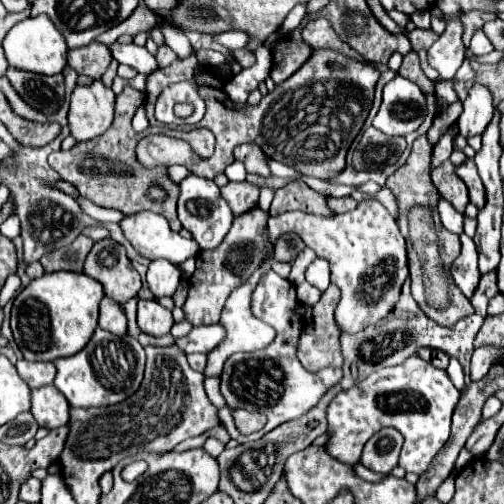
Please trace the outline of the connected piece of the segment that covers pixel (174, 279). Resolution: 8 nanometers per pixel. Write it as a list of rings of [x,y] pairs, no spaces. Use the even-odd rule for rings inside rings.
[[[155,259],[149,263],[147,283],[149,283],[149,289],[153,291],[155,297],[173,295],[173,291],[179,285],[179,277],[181,277],[179,267],[169,263],[167,259]]]

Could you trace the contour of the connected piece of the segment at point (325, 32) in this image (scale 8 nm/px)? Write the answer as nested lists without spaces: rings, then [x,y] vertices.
[[[325,17],[311,19],[311,21],[303,27],[301,37],[303,37],[303,41],[305,41],[307,45],[311,45],[311,47],[315,47],[315,49],[317,49],[317,47],[333,47],[333,49],[345,53],[345,55],[351,57],[351,59],[361,59],[361,57],[357,57],[357,51],[353,51],[347,43],[343,43],[343,41],[337,37],[337,33],[331,29],[331,21],[325,19]]]

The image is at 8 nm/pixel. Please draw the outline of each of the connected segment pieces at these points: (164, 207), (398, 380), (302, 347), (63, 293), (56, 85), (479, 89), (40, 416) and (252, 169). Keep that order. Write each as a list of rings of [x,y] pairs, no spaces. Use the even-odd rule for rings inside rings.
[[[127,84],[123,93],[117,95],[113,125],[97,139],[81,141],[69,151],[51,153],[49,155],[49,165],[59,173],[59,177],[63,181],[75,185],[77,191],[85,199],[97,203],[99,207],[117,209],[123,215],[133,215],[133,213],[143,211],[143,209],[157,211],[157,213],[165,215],[165,219],[169,221],[169,227],[179,227],[181,229],[181,221],[177,219],[177,185],[167,181],[167,177],[165,177],[167,167],[145,169],[135,157],[135,145],[139,143],[139,139],[152,134],[152,127],[142,133],[136,133],[131,127],[131,119],[133,119],[135,111],[139,109],[139,105],[143,103],[145,97],[145,93],[133,89],[131,85]],[[151,185],[157,185],[157,187],[165,189],[167,197],[163,201],[149,199],[147,191],[149,191]]]
[[[413,355],[401,365],[381,369],[379,377],[375,373],[357,385],[349,387],[335,395],[335,399],[327,407],[327,453],[341,463],[355,465],[359,463],[363,443],[379,429],[393,427],[405,437],[405,445],[399,457],[399,467],[405,471],[421,475],[427,471],[429,463],[437,455],[437,451],[449,439],[451,415],[459,399],[459,391],[449,383],[443,369],[435,369],[427,361]]]
[[[329,285],[313,305],[313,327],[305,327],[301,331],[297,359],[309,371],[343,365],[343,357],[339,353],[339,331],[333,319],[337,299],[337,285]]]
[[[55,271],[33,279],[15,297],[11,309],[11,331],[23,357],[27,361],[55,361],[83,349],[97,329],[99,303],[103,295],[101,283],[85,273]]]
[[[7,69],[7,77],[15,91],[35,107],[37,111],[43,111],[45,115],[51,115],[59,109],[63,97],[65,97],[65,85],[63,85],[63,75],[37,75],[21,69]]]
[[[473,85],[469,97],[463,101],[463,113],[457,119],[459,133],[465,139],[473,135],[483,135],[491,119],[493,119],[491,93],[483,85]]]
[[[53,385],[31,391],[31,413],[41,427],[57,429],[69,423],[69,403]]]
[[[255,143],[237,145],[233,153],[235,153],[235,159],[245,165],[247,173],[255,173],[255,175],[261,175],[261,177],[271,177],[265,153]]]

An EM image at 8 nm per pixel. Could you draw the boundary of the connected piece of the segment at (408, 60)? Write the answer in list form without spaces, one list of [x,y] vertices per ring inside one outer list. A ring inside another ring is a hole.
[[[411,51],[411,53],[407,53],[407,55],[403,57],[403,63],[401,63],[401,67],[399,67],[399,75],[405,77],[405,79],[411,79],[413,83],[417,83],[423,93],[433,93],[433,83],[431,83],[431,81],[425,77],[425,73],[421,71],[421,67],[419,67],[419,57],[417,57],[415,51]]]

